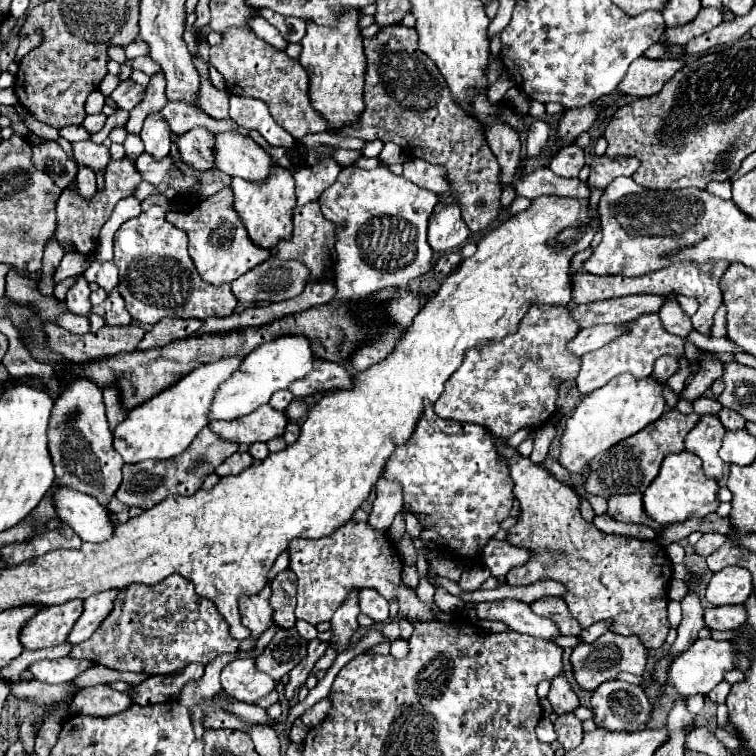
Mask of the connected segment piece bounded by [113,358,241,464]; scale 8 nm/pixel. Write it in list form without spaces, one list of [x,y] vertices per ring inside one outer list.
[[[221,358],[213,364],[199,366],[193,370],[193,374],[181,378],[177,386],[171,386],[169,390],[157,394],[157,398],[133,408],[121,426],[113,430],[115,452],[121,454],[125,464],[137,464],[149,458],[165,460],[181,454],[193,442],[199,430],[207,426],[205,414],[209,410],[209,402],[213,402],[217,386],[237,370],[237,364],[241,364],[239,358]]]

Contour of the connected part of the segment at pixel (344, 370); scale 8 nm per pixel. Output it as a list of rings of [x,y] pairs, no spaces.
[[[319,362],[319,366],[309,372],[305,378],[299,378],[289,386],[295,398],[305,398],[315,392],[325,392],[325,390],[343,390],[351,388],[351,370],[343,364],[333,364],[333,362]]]

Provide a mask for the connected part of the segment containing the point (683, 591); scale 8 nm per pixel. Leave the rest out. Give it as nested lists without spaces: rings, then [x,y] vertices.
[[[673,580],[671,582],[671,586],[669,586],[669,598],[681,602],[687,594],[689,594],[689,588],[687,588],[685,582],[681,582],[681,580]]]

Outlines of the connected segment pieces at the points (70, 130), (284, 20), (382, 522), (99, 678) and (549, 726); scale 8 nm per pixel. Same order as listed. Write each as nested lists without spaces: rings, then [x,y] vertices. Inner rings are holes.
[[[65,126],[59,130],[59,136],[69,142],[79,142],[79,140],[89,140],[91,134],[83,126]]]
[[[269,8],[257,10],[257,14],[263,16],[269,24],[273,24],[287,42],[301,42],[301,38],[307,32],[307,22],[301,22],[301,18],[289,18],[289,16],[277,14]]]
[[[379,478],[377,484],[375,484],[375,500],[373,500],[373,512],[369,516],[369,524],[375,528],[375,530],[381,530],[385,532],[395,514],[399,510],[403,510],[403,494],[401,494],[401,486],[399,482],[393,482],[393,480],[383,480]]]
[[[93,666],[89,668],[87,672],[83,672],[81,676],[77,676],[71,684],[79,688],[83,686],[93,686],[93,684],[107,684],[107,682],[123,681],[127,684],[139,684],[147,680],[149,676],[144,673],[135,673],[135,672],[115,672],[115,670],[109,670],[105,666]]]
[[[543,718],[543,720],[539,722],[539,726],[537,726],[537,736],[539,736],[541,742],[547,742],[547,744],[551,744],[551,742],[557,740],[557,734],[555,734],[555,730],[553,730],[553,722],[551,722],[549,718]]]

